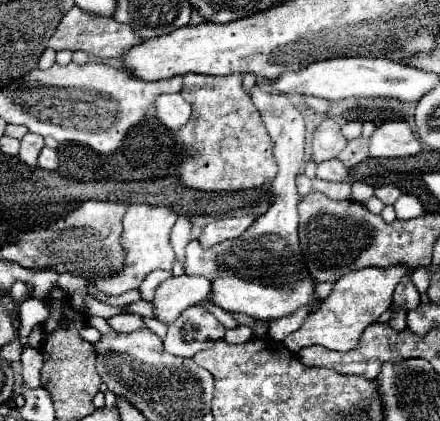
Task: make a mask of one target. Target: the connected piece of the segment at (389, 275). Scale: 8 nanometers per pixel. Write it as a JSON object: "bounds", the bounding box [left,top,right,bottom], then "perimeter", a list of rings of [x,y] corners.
{"bounds":[284,266,410,354],"perimeter":[[[406,266],[362,268],[358,272],[346,274],[342,280],[338,280],[334,284],[332,292],[318,306],[318,310],[310,312],[308,318],[304,320],[304,324],[284,340],[284,346],[294,354],[300,348],[312,346],[312,344],[318,344],[318,346],[324,346],[324,348],[330,348],[336,352],[352,350],[358,344],[362,330],[368,324],[376,322],[378,316],[390,308],[394,288],[400,282],[400,278],[406,274],[410,274],[410,270]]]}

